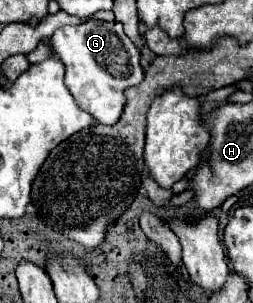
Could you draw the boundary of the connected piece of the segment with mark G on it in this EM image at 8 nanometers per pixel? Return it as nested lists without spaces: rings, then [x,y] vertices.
[[[90,18],[80,26],[62,26],[50,36],[50,46],[66,66],[66,86],[76,104],[100,124],[114,124],[124,108],[124,90],[144,78],[140,52],[124,34],[122,24]]]

